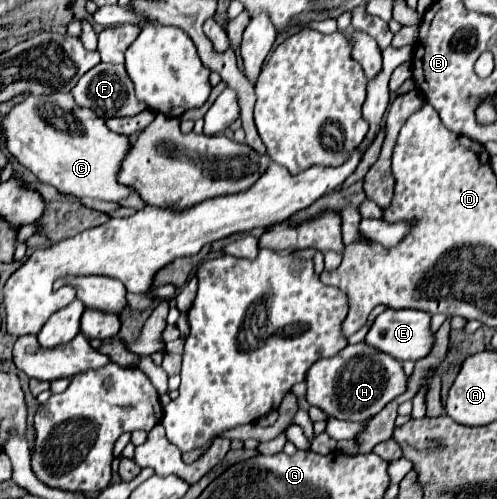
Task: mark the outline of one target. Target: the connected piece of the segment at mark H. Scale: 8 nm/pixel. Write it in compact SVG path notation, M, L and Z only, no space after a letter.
M367 343L347 345L335 357L315 361L309 367L305 381L307 403L319 407L327 417L341 421L365 421L407 389L407 375L403 373L401 363Z

